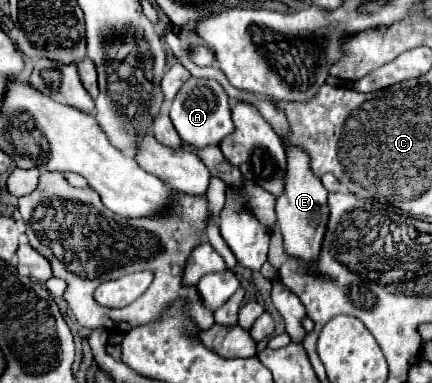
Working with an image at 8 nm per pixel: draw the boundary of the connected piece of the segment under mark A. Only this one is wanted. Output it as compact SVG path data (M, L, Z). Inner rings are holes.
M189 77L179 93L175 95L171 103L171 113L169 113L179 137L191 145L205 147L205 145L217 145L225 135L233 131L233 121L231 121L231 111L229 111L229 97L223 91L223 87L213 81L213 79L197 79Z

